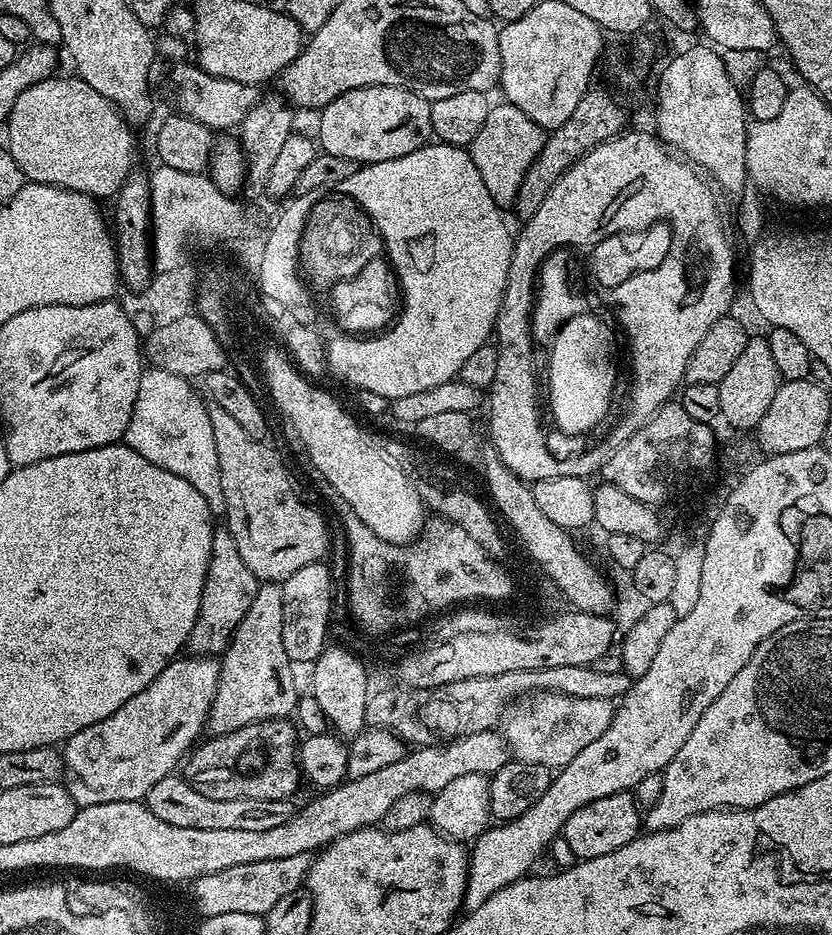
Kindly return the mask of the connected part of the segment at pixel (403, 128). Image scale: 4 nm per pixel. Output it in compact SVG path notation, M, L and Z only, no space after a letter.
M394 86L355 88L319 109L321 149L334 158L350 158L356 165L402 158L433 139L430 103L417 92Z

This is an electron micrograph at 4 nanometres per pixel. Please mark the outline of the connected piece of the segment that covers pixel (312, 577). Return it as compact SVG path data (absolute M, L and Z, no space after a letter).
M321 562L302 566L302 570L290 574L290 578L282 581L284 597L282 598L282 646L286 646L286 654L293 665L311 665L323 654L328 640L328 623L332 620L332 572L327 563Z

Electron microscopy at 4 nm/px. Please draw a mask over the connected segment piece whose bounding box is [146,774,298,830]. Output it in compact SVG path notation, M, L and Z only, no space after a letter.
M180 774L154 782L146 803L150 814L162 818L162 822L170 822L170 826L187 826L189 830L270 830L273 826L282 826L282 822L290 822L298 810L291 799L206 798L206 794L198 794L192 783Z

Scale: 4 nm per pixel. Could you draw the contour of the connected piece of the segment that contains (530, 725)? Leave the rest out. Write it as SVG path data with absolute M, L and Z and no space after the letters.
M533 692L505 711L502 735L508 741L509 753L515 759L559 770L605 732L613 715L614 704L610 700L570 698L570 694L561 692Z

